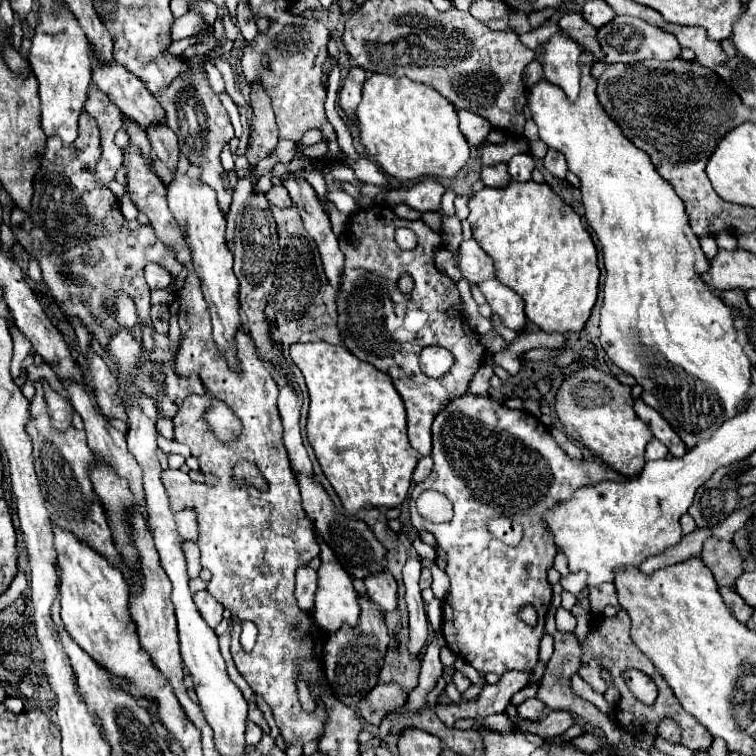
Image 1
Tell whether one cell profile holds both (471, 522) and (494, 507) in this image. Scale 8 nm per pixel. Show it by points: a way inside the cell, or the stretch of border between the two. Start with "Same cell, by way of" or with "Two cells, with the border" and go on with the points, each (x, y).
Same cell, by way of (480, 516)

